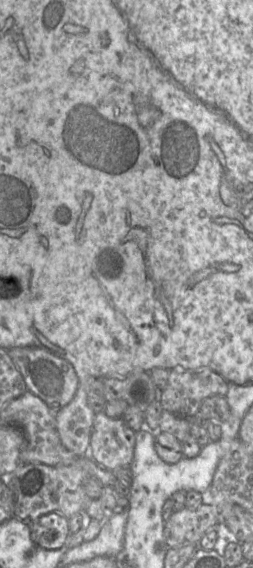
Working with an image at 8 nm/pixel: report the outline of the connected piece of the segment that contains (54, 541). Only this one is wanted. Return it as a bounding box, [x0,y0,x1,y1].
[29,512,70,550]

